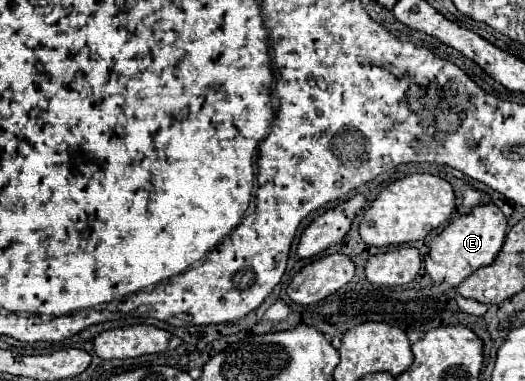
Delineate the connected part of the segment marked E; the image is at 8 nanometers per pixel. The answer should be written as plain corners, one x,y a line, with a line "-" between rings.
493,202
479,204
469,214
453,218
451,224
429,244
429,252
425,256
427,274
433,278
433,282
447,282
451,286
459,286
477,268
489,266
495,260
497,252
505,242
507,228
509,226
505,214

